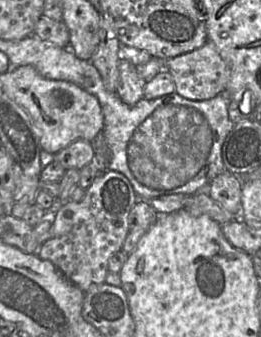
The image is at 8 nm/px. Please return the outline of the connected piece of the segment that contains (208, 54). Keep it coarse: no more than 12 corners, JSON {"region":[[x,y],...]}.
{"region":[[208,41],[165,63],[194,101],[224,94],[230,70]]}

